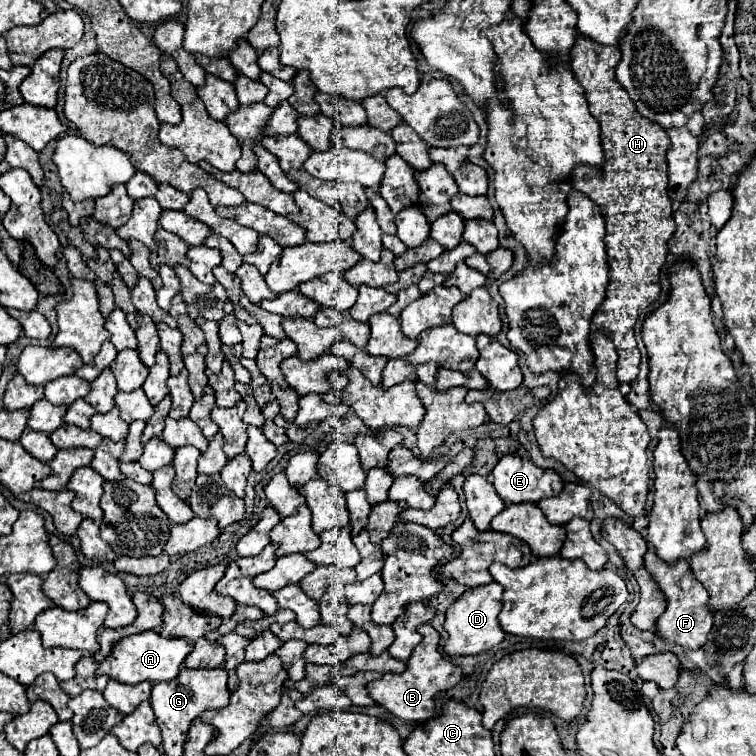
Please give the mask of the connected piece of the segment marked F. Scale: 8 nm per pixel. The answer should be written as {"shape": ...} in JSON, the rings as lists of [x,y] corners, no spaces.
{"shape":[[[650,548],[644,556],[644,566],[654,576],[660,590],[666,594],[666,602],[668,602],[666,612],[656,622],[658,636],[662,640],[670,640],[670,642],[680,644],[684,648],[704,646],[706,636],[708,636],[708,632],[712,628],[712,622],[714,622],[714,614],[708,608],[708,598],[710,596],[708,596],[706,588],[690,572],[688,560],[680,560],[678,564],[662,564],[662,560],[658,560],[658,554]]]}

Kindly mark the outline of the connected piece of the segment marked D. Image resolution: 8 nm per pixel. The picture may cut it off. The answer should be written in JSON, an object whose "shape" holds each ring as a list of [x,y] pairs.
{"shape":[[[498,582],[468,588],[446,610],[444,630],[448,632],[448,640],[444,644],[444,652],[450,656],[476,656],[484,650],[490,650],[494,644],[500,644],[506,636],[498,624],[500,610],[502,610],[502,586]]]}

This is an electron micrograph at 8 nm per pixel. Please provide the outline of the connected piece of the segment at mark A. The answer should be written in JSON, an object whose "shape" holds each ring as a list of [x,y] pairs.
{"shape":[[[146,630],[134,636],[128,636],[126,640],[118,640],[118,644],[114,644],[108,660],[102,660],[98,664],[96,674],[108,674],[110,678],[122,682],[122,684],[140,684],[144,680],[156,684],[156,682],[164,682],[164,680],[172,680],[178,676],[184,658],[188,656],[190,648],[194,646],[192,640],[186,638],[164,638],[154,630]]]}

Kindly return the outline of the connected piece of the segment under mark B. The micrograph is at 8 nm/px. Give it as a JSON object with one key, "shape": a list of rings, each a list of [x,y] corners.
{"shape":[[[422,624],[418,628],[418,632],[422,636],[422,642],[414,648],[412,656],[408,658],[406,670],[402,674],[384,674],[380,680],[374,680],[368,684],[368,692],[374,698],[374,702],[384,706],[394,716],[398,716],[406,722],[424,722],[424,720],[432,718],[436,692],[450,690],[462,678],[462,670],[456,664],[452,664],[450,660],[446,660],[442,656],[442,652],[438,650],[440,634],[430,624]]]}

